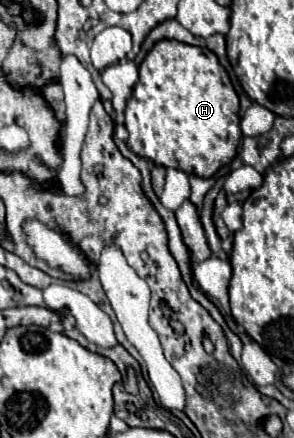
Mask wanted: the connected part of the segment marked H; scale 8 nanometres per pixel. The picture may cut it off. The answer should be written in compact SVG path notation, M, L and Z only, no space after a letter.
M162 40L146 54L140 64L140 78L126 106L126 130L130 134L128 148L154 164L184 170L200 178L214 176L222 166L230 164L240 146L240 104L238 94L228 78L228 72L220 66L214 52L200 46L190 46L178 40Z

